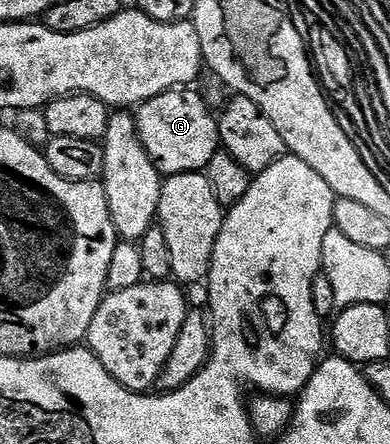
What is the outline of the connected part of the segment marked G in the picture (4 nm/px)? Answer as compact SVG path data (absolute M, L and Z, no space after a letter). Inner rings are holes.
M175 87L138 104L136 108L138 136L148 157L156 165L158 174L163 177L193 171L205 172L208 161L212 161L220 149L215 112L210 112L205 97L194 90L198 89Z

